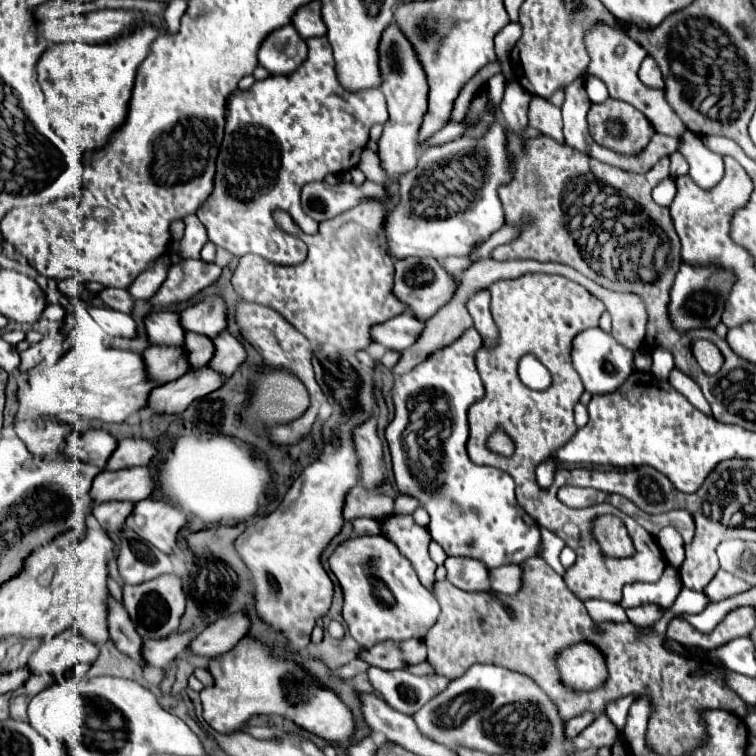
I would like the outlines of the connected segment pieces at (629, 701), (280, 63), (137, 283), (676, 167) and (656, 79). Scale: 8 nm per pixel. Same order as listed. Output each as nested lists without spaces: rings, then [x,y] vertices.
[[[623,697],[623,699],[617,699],[615,703],[609,703],[609,705],[605,707],[605,713],[609,715],[609,719],[613,721],[619,733],[623,731],[627,711],[629,711],[629,707],[633,705],[633,701],[635,701],[635,697]]]
[[[283,25],[271,31],[259,47],[259,65],[269,73],[291,73],[307,57],[307,45],[293,25]]]
[[[159,259],[151,269],[147,269],[145,273],[141,273],[129,287],[127,293],[133,299],[149,299],[157,289],[159,283],[163,283],[163,279],[167,277],[167,267],[169,267],[169,259]]]
[[[675,153],[675,155],[671,155],[671,177],[675,179],[675,177],[679,177],[679,175],[683,175],[683,173],[687,173],[689,171],[689,165],[687,165],[687,161],[679,155],[679,153]]]
[[[647,55],[641,63],[641,69],[639,69],[639,79],[649,85],[649,87],[663,87],[663,77],[661,77],[661,71],[657,67],[657,63],[651,59],[651,55]]]

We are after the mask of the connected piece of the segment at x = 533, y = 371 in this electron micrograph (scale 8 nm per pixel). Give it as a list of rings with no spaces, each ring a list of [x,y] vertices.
[[[531,354],[522,357],[518,375],[521,381],[531,389],[547,389],[551,385],[551,373]]]

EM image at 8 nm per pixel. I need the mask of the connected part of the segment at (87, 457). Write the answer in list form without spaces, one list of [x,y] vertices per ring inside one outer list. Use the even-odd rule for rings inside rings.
[[[103,429],[71,431],[71,435],[67,435],[67,447],[63,455],[69,459],[91,463],[103,471],[115,447],[117,447],[117,441]]]

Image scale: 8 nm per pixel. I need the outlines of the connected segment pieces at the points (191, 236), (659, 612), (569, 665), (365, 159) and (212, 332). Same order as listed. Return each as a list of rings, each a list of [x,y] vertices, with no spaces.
[[[187,215],[183,221],[185,221],[185,225],[187,225],[185,235],[183,235],[181,241],[173,241],[173,243],[171,243],[171,253],[179,251],[185,259],[187,259],[187,257],[199,257],[201,247],[209,241],[207,229],[205,229],[205,225],[199,221],[197,215]]]
[[[647,605],[647,607],[633,607],[626,609],[626,614],[631,623],[641,623],[641,627],[651,627],[655,621],[659,621],[665,615],[667,609]]]
[[[575,643],[567,647],[567,653],[563,649],[555,661],[559,661],[559,681],[563,681],[567,689],[571,687],[577,691],[591,691],[597,689],[603,679],[607,679],[605,657],[593,645]]]
[[[365,149],[363,155],[361,155],[361,161],[359,161],[359,169],[365,173],[365,177],[369,181],[375,181],[379,185],[385,185],[385,179],[389,179],[383,169],[381,169],[381,159],[375,151],[371,149]]]
[[[207,297],[205,301],[181,311],[179,317],[185,331],[215,339],[225,329],[225,303],[219,297]]]

